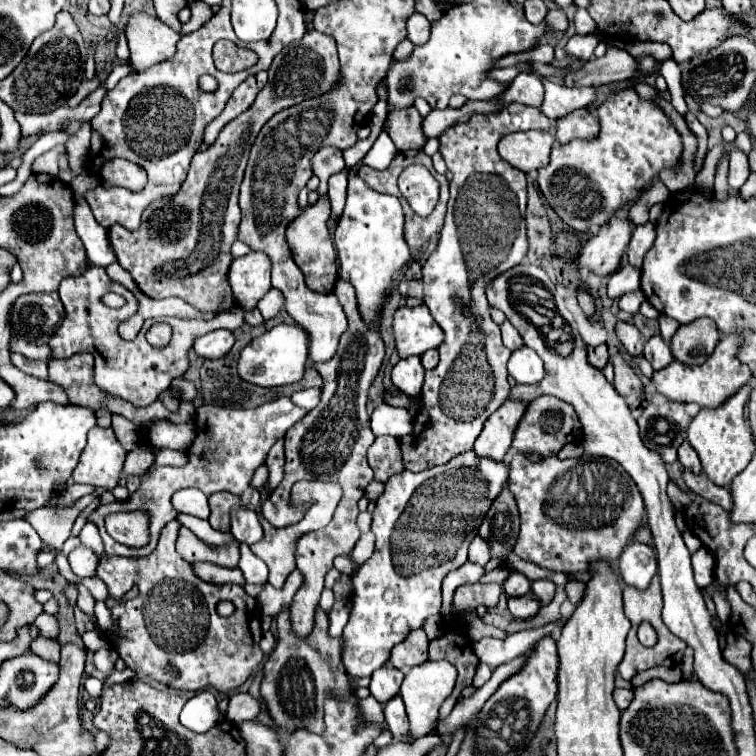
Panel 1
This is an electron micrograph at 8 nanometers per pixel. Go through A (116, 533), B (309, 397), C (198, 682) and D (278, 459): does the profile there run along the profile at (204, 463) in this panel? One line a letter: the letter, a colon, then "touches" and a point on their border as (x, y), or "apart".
A: touches (123, 543)
B: touches (298, 405)
C: touches (145, 555)
D: touches (270, 448)

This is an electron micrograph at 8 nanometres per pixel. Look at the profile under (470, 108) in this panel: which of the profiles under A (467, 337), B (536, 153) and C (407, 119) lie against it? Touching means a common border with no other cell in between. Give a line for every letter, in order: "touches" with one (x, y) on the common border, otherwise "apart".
A: touches (466, 120)
B: apart
C: touches (422, 130)

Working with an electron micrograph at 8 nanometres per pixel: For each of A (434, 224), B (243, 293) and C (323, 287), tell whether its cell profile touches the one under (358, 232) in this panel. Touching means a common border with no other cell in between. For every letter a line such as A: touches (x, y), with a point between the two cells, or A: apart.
A: touches (403, 226)
B: apart
C: touches (336, 255)

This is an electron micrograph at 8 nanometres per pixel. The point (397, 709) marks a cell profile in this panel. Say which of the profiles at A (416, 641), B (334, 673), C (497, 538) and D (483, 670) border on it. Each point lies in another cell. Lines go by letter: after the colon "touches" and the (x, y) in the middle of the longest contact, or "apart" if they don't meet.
A: apart
B: apart
C: apart
D: apart

